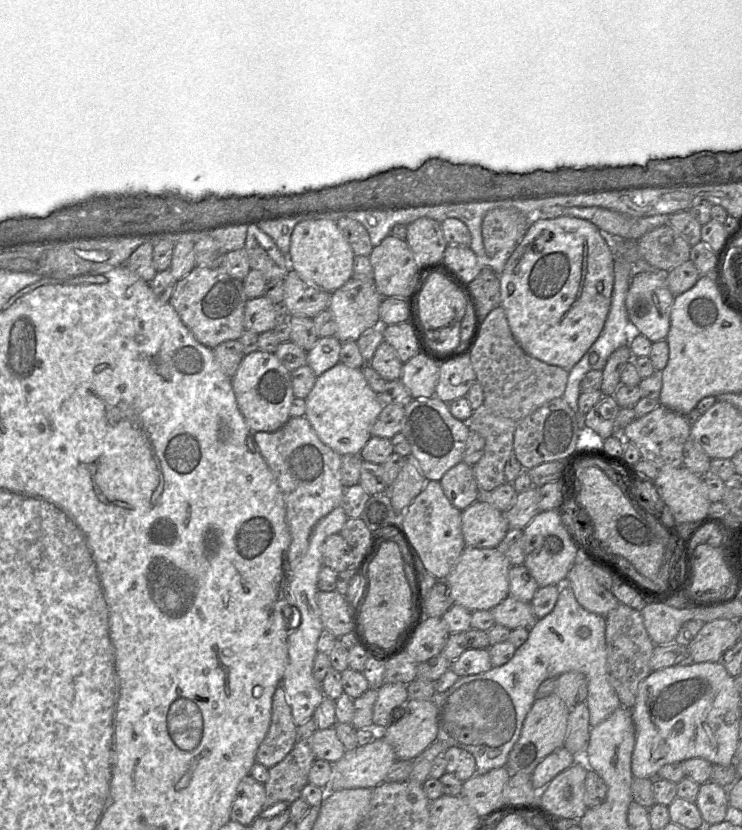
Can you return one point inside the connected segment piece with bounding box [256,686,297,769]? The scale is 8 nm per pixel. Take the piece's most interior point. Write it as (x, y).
(281, 737)

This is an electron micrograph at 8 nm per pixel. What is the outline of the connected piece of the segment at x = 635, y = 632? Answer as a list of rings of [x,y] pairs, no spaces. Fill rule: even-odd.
[[[619,603],[606,615],[605,622],[608,680],[622,706],[632,709],[640,682],[652,672],[649,660],[655,645],[644,627],[641,613],[628,605]]]

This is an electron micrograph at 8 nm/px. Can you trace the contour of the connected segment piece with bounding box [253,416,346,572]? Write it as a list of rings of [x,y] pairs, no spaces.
[[[305,416],[291,417],[274,432],[254,432],[253,439],[283,494],[286,522],[291,535],[287,552],[291,572],[307,552],[316,523],[342,504],[346,488],[341,482],[342,455],[320,440]]]

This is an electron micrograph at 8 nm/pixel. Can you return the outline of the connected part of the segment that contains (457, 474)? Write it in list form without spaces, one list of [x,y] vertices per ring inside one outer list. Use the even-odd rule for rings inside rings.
[[[462,461],[450,468],[439,482],[448,500],[461,511],[479,498],[473,466]]]

